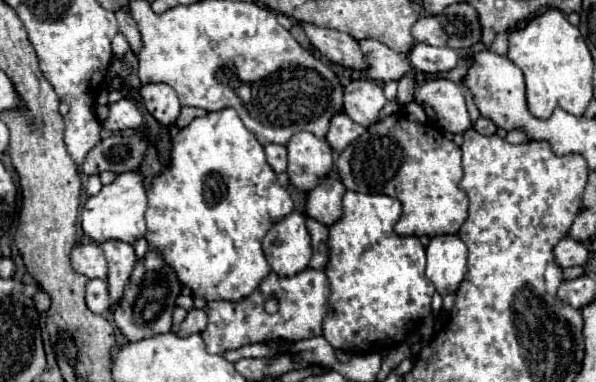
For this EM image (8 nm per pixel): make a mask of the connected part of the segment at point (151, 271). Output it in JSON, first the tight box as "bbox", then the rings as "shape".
{"bbox":[114,250,182,342],"shape":[[[148,250],[144,258],[140,258],[132,270],[132,276],[124,288],[124,296],[114,310],[114,322],[122,330],[122,334],[136,342],[138,338],[150,338],[154,334],[172,330],[172,312],[176,308],[176,298],[182,292],[182,282],[178,280],[174,268],[164,262],[162,252]]]}

